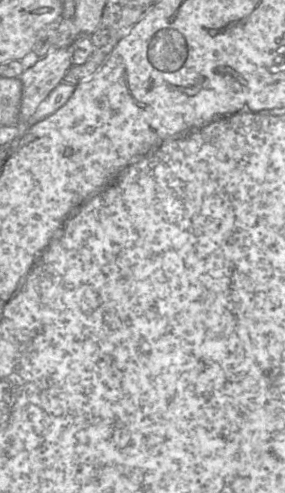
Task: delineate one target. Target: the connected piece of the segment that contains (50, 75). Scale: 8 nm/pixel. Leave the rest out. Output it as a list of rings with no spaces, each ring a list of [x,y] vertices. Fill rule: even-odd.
[[[72,45],[63,48],[54,48],[42,58],[31,59],[20,79],[22,82],[22,103],[19,113],[19,125],[24,125],[32,118],[40,103],[50,92],[63,81],[63,78],[72,63]]]

